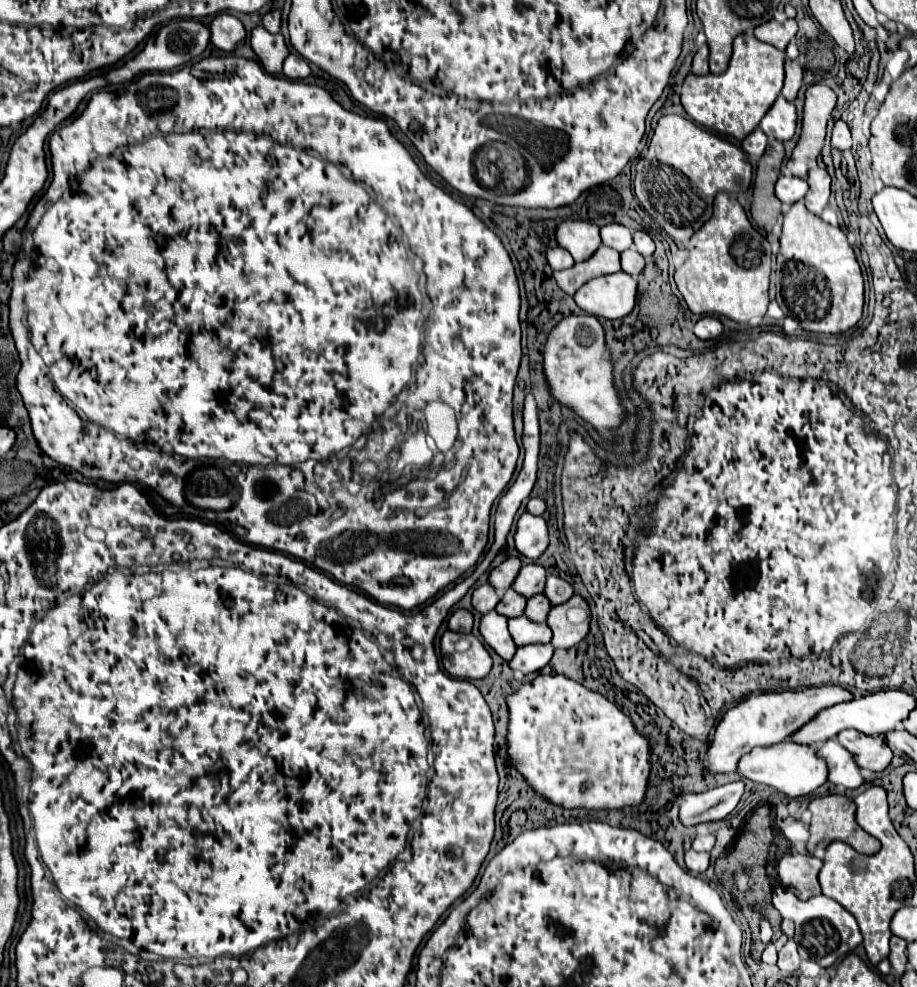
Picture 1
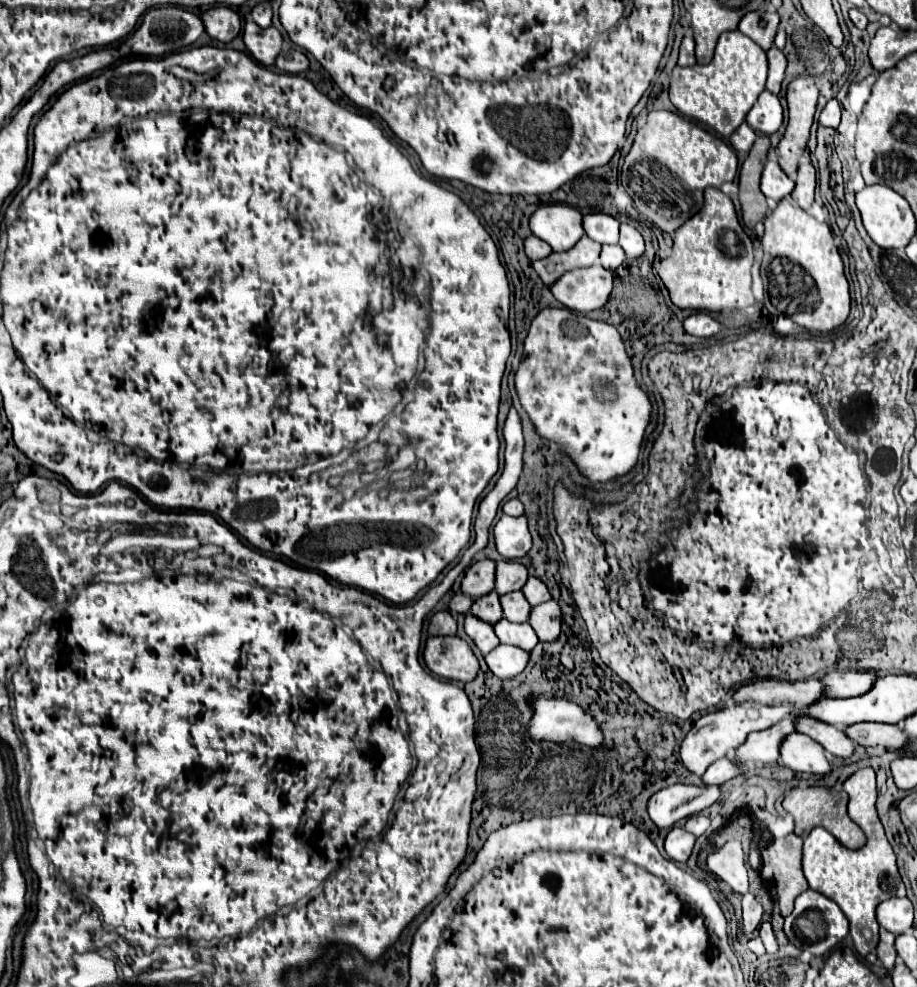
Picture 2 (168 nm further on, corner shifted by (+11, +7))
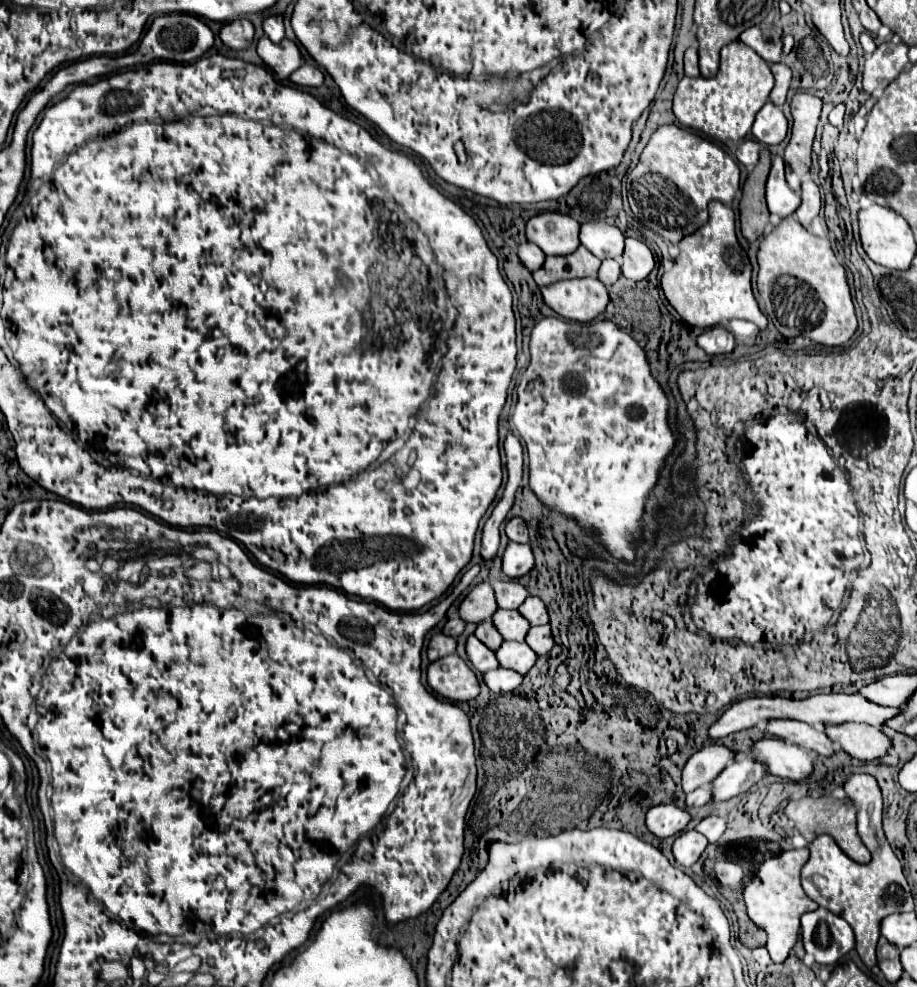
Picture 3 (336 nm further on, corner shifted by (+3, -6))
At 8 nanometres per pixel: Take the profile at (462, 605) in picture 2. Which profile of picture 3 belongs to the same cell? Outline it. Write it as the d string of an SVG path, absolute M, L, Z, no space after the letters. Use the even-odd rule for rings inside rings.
M453 618L453 620L447 620L447 624L443 626L443 634L457 638L463 632L463 628L465 628L465 622L461 618Z

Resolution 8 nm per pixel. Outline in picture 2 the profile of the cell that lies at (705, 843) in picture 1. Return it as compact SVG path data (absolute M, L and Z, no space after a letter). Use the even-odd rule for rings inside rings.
M693 815L693 817L689 817L687 823L685 823L685 829L687 829L689 833L693 833L695 837L703 835L707 827L709 827L709 819L707 819L707 817L701 817L701 815Z

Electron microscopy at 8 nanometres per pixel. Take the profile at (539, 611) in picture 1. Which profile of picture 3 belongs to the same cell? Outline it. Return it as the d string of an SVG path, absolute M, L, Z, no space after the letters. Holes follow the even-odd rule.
M497 610L491 616L491 622L505 640L515 640L515 642L523 642L531 628L527 620L521 614L517 614L517 610Z

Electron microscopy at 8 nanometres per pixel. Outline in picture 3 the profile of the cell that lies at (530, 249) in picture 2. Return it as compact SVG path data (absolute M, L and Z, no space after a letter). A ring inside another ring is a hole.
M531 242L521 244L517 254L519 254L523 266L525 266L527 270L531 270L531 272L535 272L537 268L541 268L541 264L545 262L545 254L541 252L541 248L537 248L537 246L531 244Z

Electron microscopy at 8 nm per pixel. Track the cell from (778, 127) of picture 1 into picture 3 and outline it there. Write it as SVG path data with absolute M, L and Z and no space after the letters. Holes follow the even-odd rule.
M767 102L755 116L753 136L767 146L777 146L787 136L787 118L775 104Z

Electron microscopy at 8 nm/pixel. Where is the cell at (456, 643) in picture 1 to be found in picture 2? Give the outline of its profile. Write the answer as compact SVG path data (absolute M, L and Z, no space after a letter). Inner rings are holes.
M429 637L423 651L425 665L437 677L449 681L473 681L479 671L479 661L467 641L461 637Z

